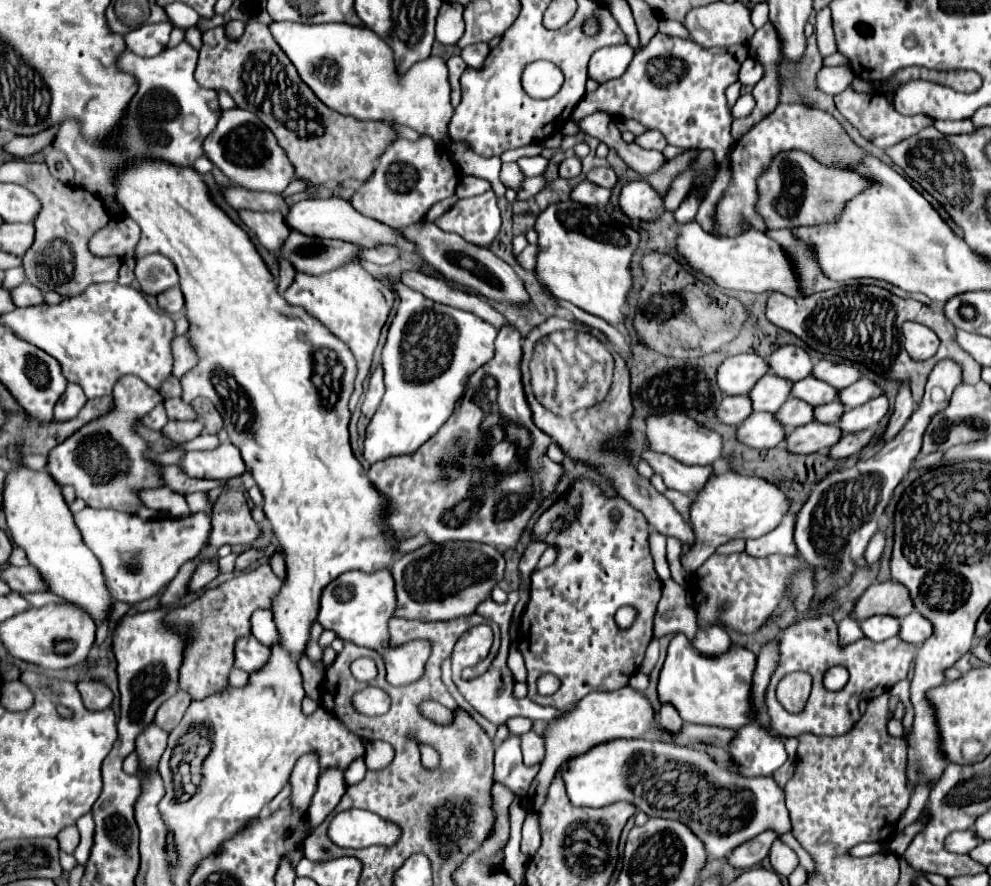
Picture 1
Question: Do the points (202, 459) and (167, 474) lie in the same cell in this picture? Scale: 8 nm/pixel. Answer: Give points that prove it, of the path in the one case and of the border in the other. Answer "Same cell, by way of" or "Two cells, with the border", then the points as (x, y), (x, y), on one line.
Two cells, with the border (178, 465), (182, 468), (182, 471), (191, 478), (222, 480), (225, 482)

